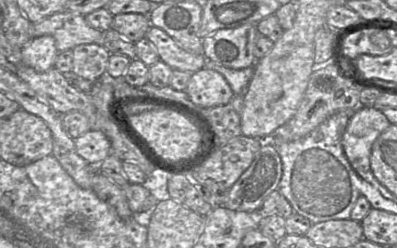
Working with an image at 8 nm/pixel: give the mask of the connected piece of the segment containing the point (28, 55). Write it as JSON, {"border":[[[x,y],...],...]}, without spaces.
{"border":[[[50,35],[32,37],[21,49],[22,63],[38,72],[54,67],[58,49]]]}

